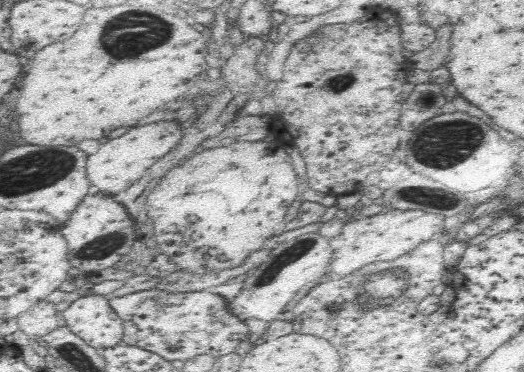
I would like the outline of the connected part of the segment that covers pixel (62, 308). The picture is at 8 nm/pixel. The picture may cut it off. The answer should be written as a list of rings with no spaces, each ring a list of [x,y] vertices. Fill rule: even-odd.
[[[79,293],[70,298],[63,297],[54,308],[53,318],[65,323],[73,334],[93,348],[103,350],[123,343],[124,322],[121,322],[121,317],[111,308],[105,296]]]

